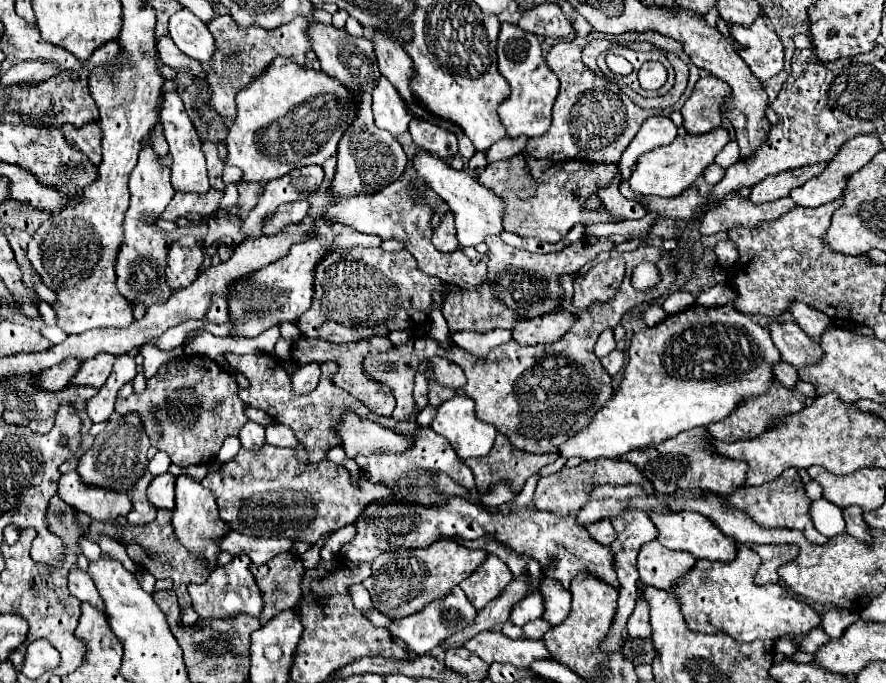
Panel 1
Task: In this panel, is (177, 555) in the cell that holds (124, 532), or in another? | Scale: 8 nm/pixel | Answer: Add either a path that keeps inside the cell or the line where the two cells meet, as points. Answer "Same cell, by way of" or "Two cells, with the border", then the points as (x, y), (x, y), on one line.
Same cell, by way of (151, 542)

